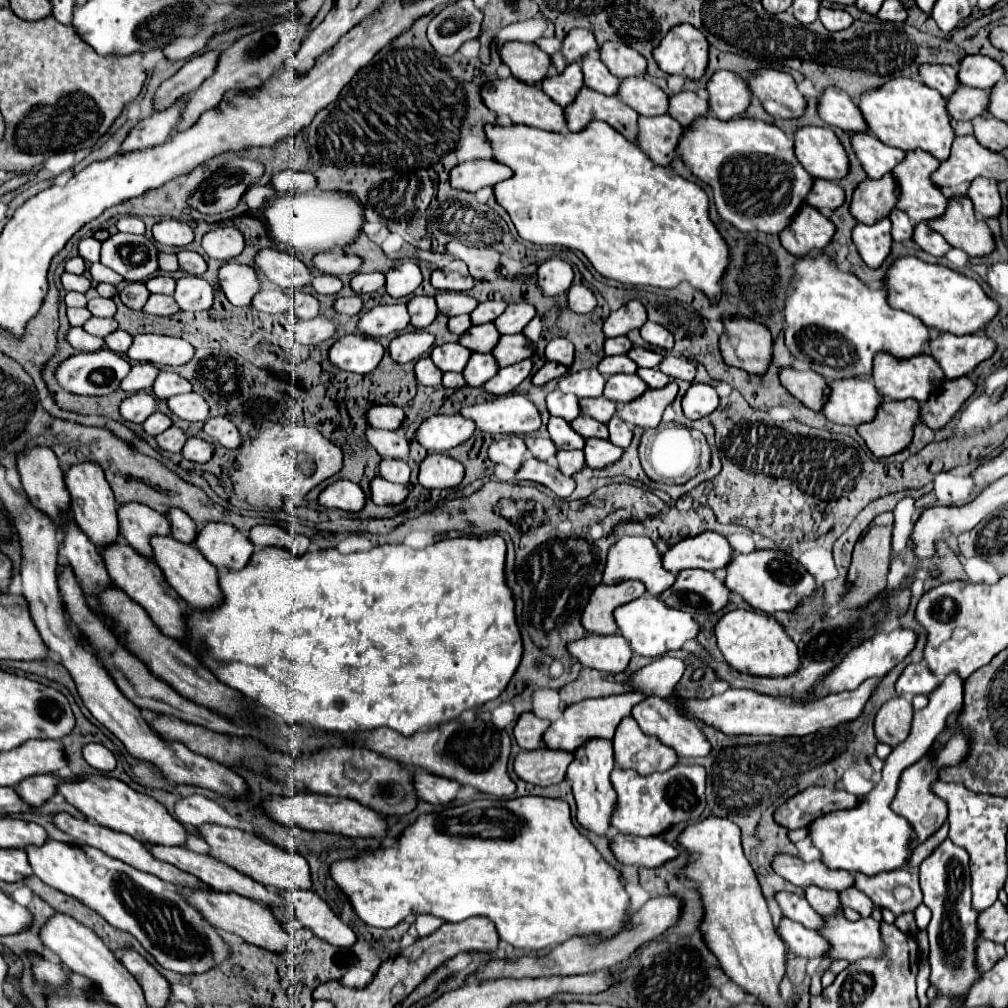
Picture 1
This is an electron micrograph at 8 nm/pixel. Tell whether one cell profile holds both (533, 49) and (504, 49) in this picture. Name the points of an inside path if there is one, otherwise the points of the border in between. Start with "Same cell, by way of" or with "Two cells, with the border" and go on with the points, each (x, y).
Same cell, by way of (518, 49)

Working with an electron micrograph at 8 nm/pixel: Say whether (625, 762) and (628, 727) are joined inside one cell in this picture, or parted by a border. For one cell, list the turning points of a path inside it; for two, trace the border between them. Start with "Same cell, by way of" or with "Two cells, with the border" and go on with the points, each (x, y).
Same cell, by way of (627, 745)

